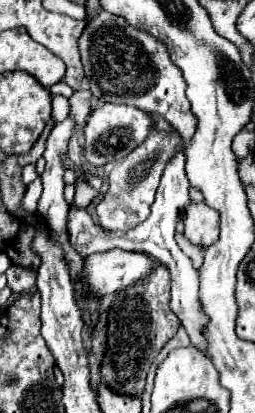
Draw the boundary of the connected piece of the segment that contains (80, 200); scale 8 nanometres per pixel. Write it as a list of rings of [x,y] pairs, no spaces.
[[[77,180],[77,194],[75,194],[75,200],[73,200],[71,206],[73,206],[73,208],[79,208],[79,210],[85,210],[97,194],[99,194],[99,192],[97,192],[95,188],[91,188],[91,186],[83,184],[81,180]]]

